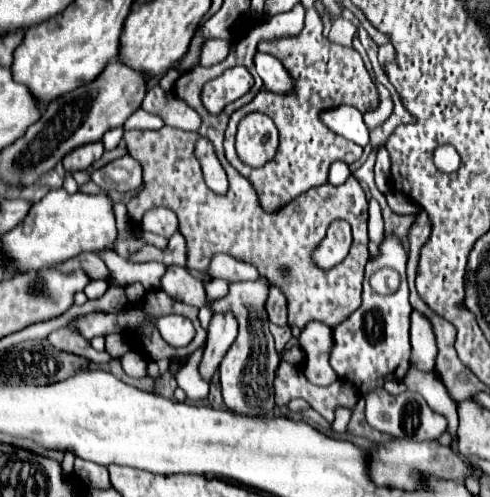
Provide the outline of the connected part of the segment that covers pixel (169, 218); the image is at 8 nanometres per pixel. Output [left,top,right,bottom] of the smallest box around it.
[141,207,179,239]

